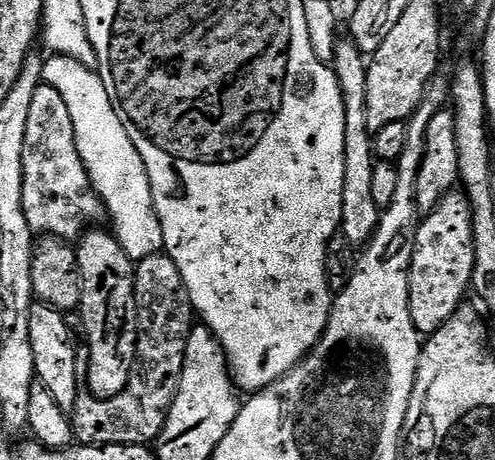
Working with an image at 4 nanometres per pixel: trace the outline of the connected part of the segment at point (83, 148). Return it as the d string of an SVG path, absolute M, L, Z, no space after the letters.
M51 54L43 61L43 83L53 86L53 90L57 90L61 98L65 98L65 106L69 106L69 118L73 118L77 150L81 154L95 193L103 199L103 207L109 220L111 216L112 226L110 227L113 229L115 239L119 241L121 250L125 250L125 254L132 262L162 253L164 247L161 222L153 206L153 194L149 186L149 174L145 170L145 162L141 154L137 154L137 146L133 146L129 134L125 134L125 126L121 126L121 118L117 118L117 110L101 82L98 71L86 68L81 62L68 56Z

